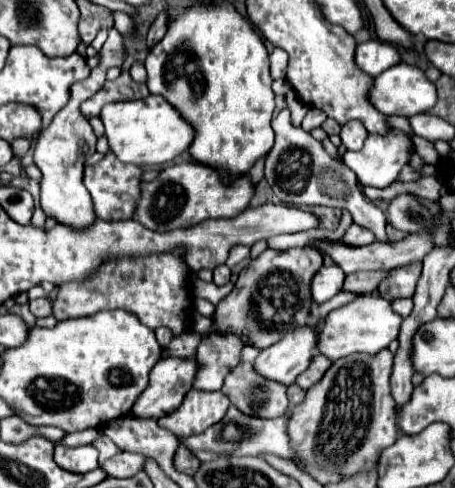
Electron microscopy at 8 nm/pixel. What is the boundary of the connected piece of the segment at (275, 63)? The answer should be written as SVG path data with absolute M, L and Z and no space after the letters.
M274 48L274 52L270 54L270 72L272 78L286 78L286 68L288 68L288 54L280 48Z

